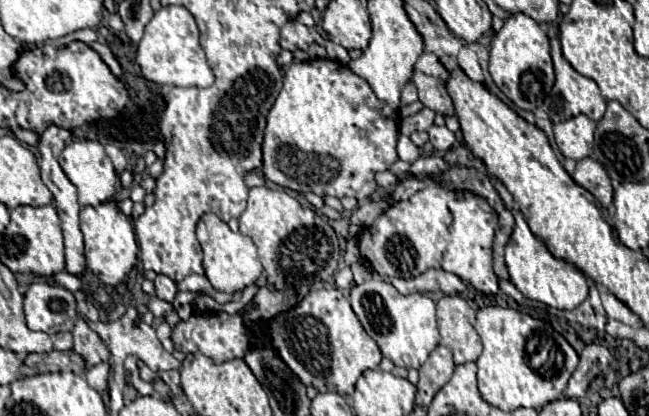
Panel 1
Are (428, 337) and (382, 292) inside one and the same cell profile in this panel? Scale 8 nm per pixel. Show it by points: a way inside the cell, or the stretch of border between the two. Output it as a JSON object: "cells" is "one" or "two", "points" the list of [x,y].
{"cells":"one","points":[[386,296]]}

